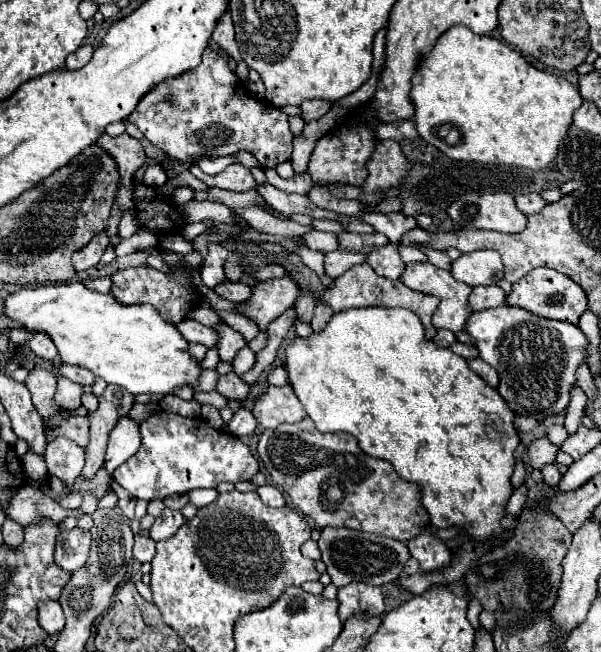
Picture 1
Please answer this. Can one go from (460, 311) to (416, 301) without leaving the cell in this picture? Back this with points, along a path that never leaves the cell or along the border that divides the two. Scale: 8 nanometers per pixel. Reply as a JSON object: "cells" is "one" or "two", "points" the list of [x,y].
{"cells":"two","points":[[400,280],[408,288],[439,299],[438,307],[432,316],[432,324],[437,329]]}

